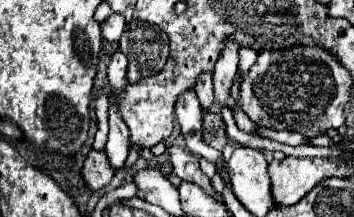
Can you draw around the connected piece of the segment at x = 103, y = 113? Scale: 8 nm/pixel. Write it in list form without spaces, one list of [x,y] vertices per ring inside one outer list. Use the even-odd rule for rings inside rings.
[[[99,91],[93,101],[96,121],[98,121],[98,133],[96,133],[96,139],[94,139],[94,145],[96,149],[104,149],[104,145],[107,142],[107,136],[109,132],[109,97],[103,91]]]

